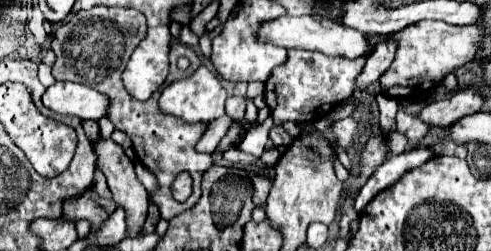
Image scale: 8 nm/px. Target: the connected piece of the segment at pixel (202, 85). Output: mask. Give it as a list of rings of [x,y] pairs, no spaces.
[[[198,67],[192,77],[176,81],[168,85],[160,97],[160,109],[168,115],[176,115],[186,123],[210,123],[212,119],[218,119],[224,115],[224,101],[226,101],[226,91],[220,85],[220,79],[206,67]]]

